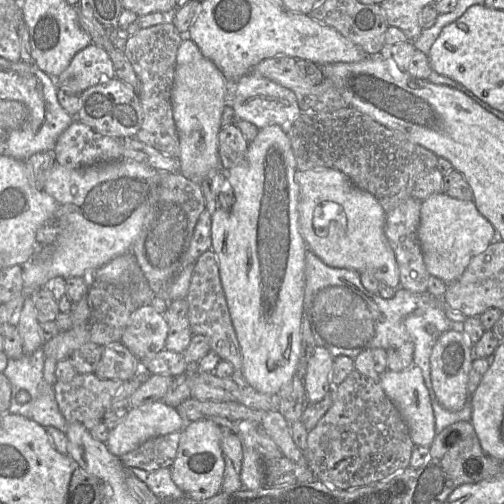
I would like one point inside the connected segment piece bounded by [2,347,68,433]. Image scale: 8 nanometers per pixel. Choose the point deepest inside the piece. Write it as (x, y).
(25, 373)

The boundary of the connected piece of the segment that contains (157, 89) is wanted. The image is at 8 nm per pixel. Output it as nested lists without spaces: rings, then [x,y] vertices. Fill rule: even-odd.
[[[169,16],[168,21],[141,28],[129,36],[123,50],[125,57],[132,65],[141,82],[138,97],[143,110],[143,122],[136,134],[136,138],[162,153],[176,158],[179,157],[180,143],[173,118],[171,94],[177,52],[183,36],[177,31]]]

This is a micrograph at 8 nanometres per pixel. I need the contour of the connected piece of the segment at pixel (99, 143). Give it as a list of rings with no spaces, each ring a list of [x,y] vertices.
[[[75,119],[59,136],[54,148],[55,159],[69,169],[120,160],[123,159],[122,140],[97,133]]]

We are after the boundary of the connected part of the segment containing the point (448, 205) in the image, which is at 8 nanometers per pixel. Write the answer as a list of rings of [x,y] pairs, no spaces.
[[[444,192],[433,194],[421,203],[418,239],[425,267],[430,276],[447,284],[457,280],[474,256],[490,243],[499,242],[492,224],[477,210],[473,200],[458,200]]]

